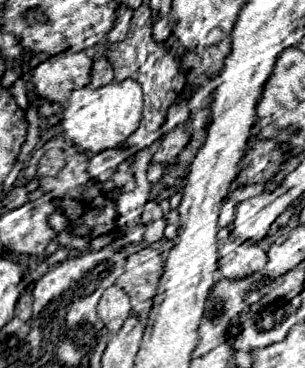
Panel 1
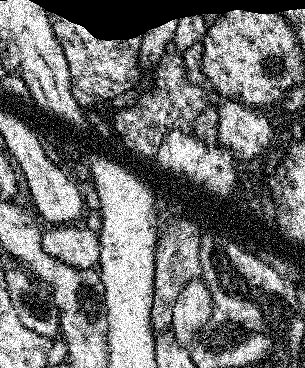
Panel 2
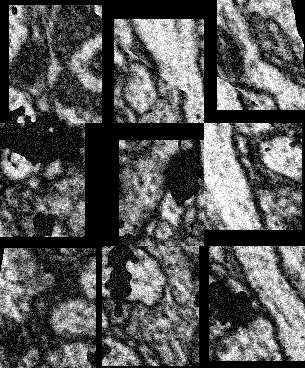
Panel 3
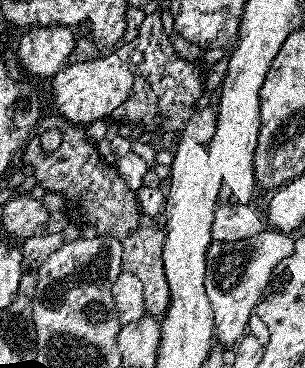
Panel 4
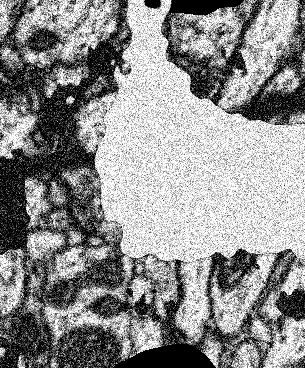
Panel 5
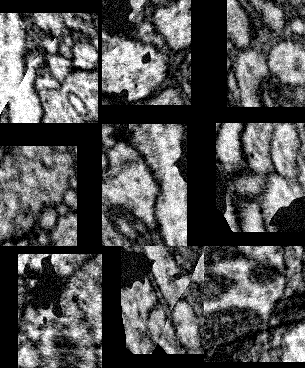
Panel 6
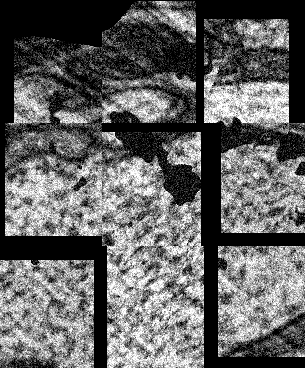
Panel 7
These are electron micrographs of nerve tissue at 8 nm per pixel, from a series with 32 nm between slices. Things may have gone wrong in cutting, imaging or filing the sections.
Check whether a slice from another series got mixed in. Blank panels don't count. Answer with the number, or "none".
7

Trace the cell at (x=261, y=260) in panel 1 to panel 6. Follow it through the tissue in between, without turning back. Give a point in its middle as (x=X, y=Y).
(x=289, y=59)

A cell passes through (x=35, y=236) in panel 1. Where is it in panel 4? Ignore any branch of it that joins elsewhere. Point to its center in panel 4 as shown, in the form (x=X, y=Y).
(x=22, y=217)

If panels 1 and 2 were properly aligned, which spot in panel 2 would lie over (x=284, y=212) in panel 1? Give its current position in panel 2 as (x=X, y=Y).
(x=30, y=187)

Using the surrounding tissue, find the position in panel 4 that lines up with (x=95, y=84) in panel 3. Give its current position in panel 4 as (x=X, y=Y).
(x=85, y=294)

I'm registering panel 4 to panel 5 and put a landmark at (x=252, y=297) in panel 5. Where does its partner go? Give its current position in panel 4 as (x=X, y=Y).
(x=250, y=300)

